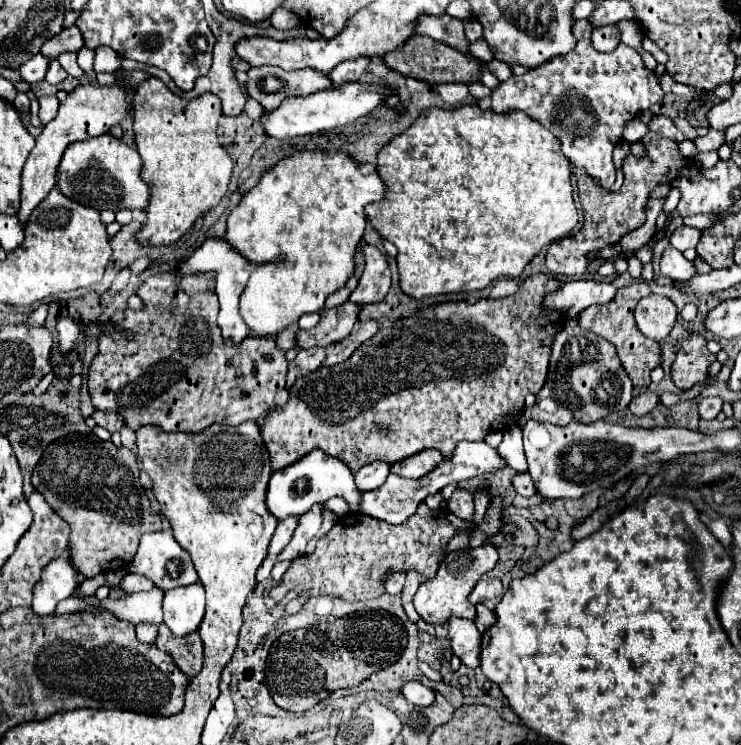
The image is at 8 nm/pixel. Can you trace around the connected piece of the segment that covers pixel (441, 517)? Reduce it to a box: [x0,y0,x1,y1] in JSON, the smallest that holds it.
[270,502,458,602]

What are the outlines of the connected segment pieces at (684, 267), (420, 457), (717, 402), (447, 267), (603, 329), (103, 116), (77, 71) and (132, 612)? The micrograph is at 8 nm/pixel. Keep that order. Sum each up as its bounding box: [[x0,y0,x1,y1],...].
[[660,246,696,280],[390,448,444,478],[700,398,722,420],[364,104,578,298],[590,280,660,386],[18,84,132,224],[60,52,84,78],[96,588,164,626]]

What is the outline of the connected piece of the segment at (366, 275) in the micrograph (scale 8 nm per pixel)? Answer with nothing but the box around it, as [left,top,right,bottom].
[350,244,390,306]

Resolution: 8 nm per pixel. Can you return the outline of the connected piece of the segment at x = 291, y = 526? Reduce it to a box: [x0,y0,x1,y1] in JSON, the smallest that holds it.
[268,518,298,554]

